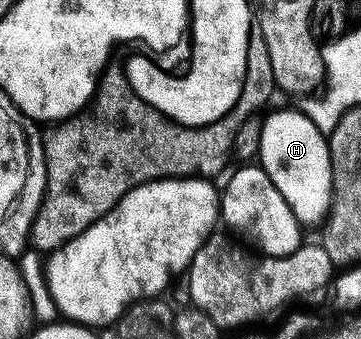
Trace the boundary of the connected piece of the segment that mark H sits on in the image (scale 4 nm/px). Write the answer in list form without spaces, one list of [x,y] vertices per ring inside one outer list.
[[[300,109],[276,111],[263,122],[259,166],[274,181],[278,193],[286,197],[300,224],[323,224],[332,205],[332,162],[325,132],[318,130]]]

